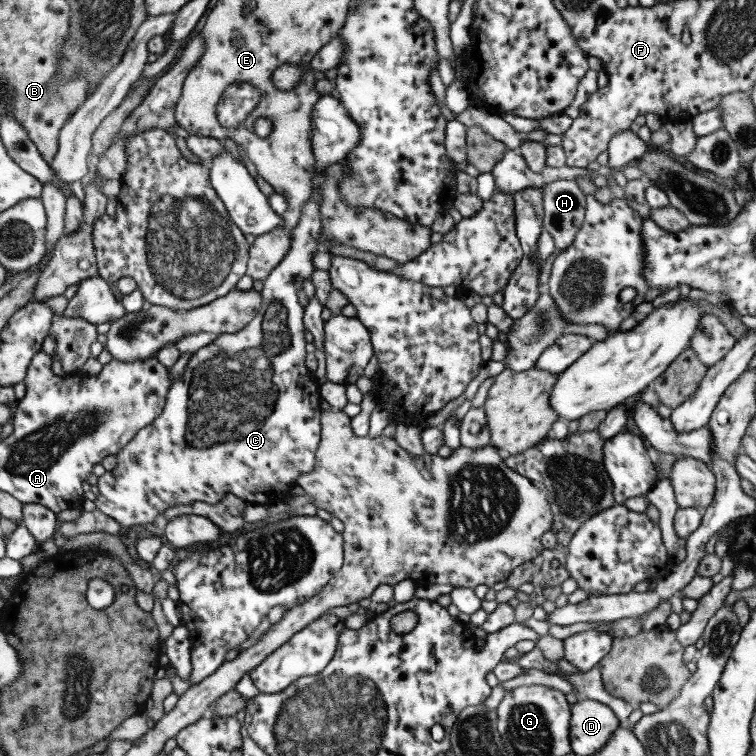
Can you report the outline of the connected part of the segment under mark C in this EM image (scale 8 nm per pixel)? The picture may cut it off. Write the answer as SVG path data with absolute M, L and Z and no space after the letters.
M322 94L318 98L318 102L314 104L312 110L312 151L314 151L314 159L316 159L316 176L312 178L312 196L306 200L304 208L302 208L302 216L300 222L293 228L291 247L289 252L282 257L282 261L272 270L272 273L264 280L264 290L261 294L263 297L263 307L260 308L258 316L254 318L245 328L234 332L228 336L226 333L216 338L214 341L207 344L205 348L200 348L193 352L192 357L188 360L182 375L178 376L176 381L171 384L167 393L166 403L163 411L158 415L152 424L144 426L140 429L134 438L130 440L122 451L116 454L117 464L111 471L106 471L102 476L98 477L98 495L95 499L96 509L102 511L104 514L114 518L122 526L134 526L134 524L150 524L154 522L154 518L158 514L163 514L165 509L172 508L178 505L184 505L196 501L206 502L208 504L216 504L230 493L238 496L242 500L248 501L250 504L258 504L268 506L276 504L276 502L286 502L289 495L295 492L296 478L300 474L308 474L312 472L315 464L316 450L320 442L321 424L321 394L320 384L316 379L316 375L308 370L304 363L306 356L306 341L304 319L304 307L298 302L298 291L303 288L306 281L311 280L312 274L315 272L315 265L313 258L315 253L320 249L318 246L318 234L320 234L322 220L320 220L320 203L322 203L322 181L324 181L324 171L326 167L330 167L332 163L342 160L346 154L350 152L350 148L356 148L360 140L360 125L356 121L352 121L348 109L342 106L340 99L332 97L332 95Z

